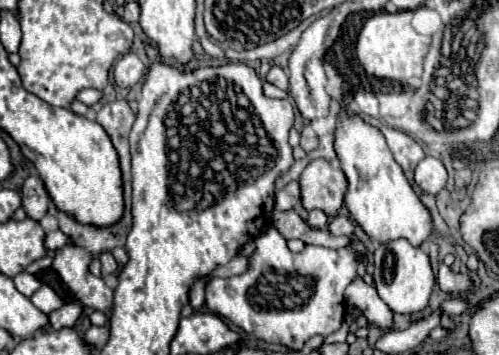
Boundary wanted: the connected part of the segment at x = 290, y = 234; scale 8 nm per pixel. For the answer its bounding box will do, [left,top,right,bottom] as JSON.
[274,209,352,249]

